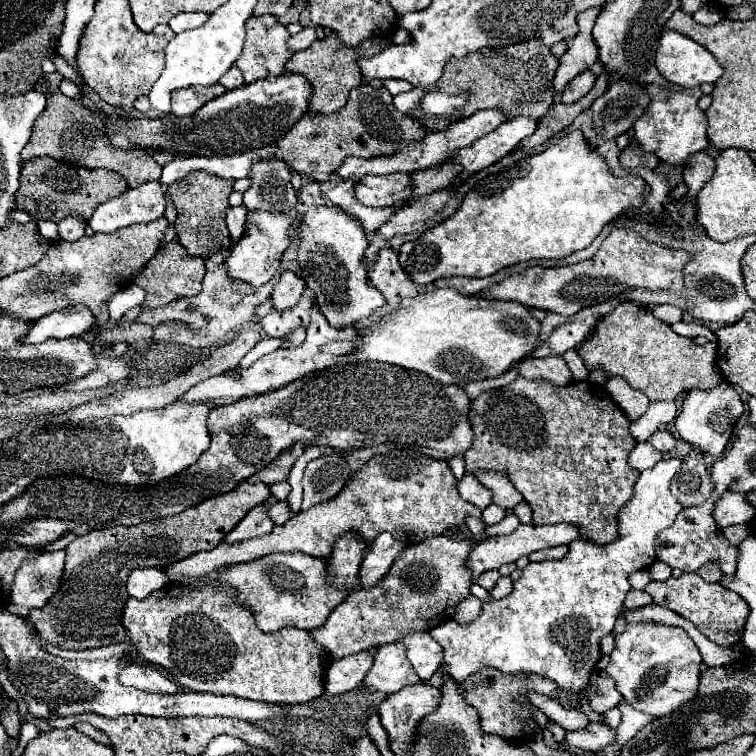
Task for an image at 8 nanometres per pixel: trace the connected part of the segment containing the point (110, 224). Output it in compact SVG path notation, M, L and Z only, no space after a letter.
M146 182L138 188L128 188L122 196L100 204L92 218L90 228L94 232L116 232L118 228L138 224L138 222L152 222L164 216L164 190L160 182Z

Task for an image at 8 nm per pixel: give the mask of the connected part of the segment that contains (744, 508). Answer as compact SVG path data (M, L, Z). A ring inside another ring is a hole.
M726 492L714 508L714 520L720 528L728 528L728 526L736 526L736 524L744 524L754 516L752 506L746 502L744 494L734 494L734 492Z

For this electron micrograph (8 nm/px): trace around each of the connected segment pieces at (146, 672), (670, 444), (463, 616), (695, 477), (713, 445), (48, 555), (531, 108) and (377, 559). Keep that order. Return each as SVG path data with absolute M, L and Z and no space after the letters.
M130 664L118 674L118 680L124 686L132 686L146 692L162 692L162 694L178 694L184 692L178 684L170 682L160 670L146 664Z
M662 430L662 432L652 434L652 436L648 438L648 442L650 442L656 450L660 450L660 452L670 452L670 450L674 448L674 444L676 444L674 436L672 436L668 430Z
M470 595L466 600L463 600L458 606L456 606L454 620L460 622L460 624L470 622L470 620L474 620L474 618L480 614L481 610L481 601L477 597Z
M704 454L686 456L678 474L672 480L672 494L682 506L698 506L712 492L710 470L704 464Z
M724 382L720 388L714 388L714 390L696 390L696 388L690 390L682 404L682 412L678 414L678 418L674 422L676 422L678 434L686 442L696 444L702 448L702 452L718 458L724 452L724 448L732 436L732 428L738 422L738 418L742 416L742 412L744 412L744 406L742 406L738 392L728 382Z
M56 550L56 552L44 552L40 554L36 560L26 562L18 572L16 572L16 580L12 586L12 594L10 594L10 612L18 614L22 618L26 618L26 614L32 608L42 608L46 604L46 600L58 590L58 582L64 570L64 550Z
M532 38L504 48L482 48L478 52L466 54L464 60L450 60L436 86L446 94L470 92L466 108L462 108L462 112L458 112L454 120L472 116L482 108L506 108L506 112L510 112L510 120L518 116L530 116L538 122L554 104L556 92L552 82L558 64L560 60L550 52L550 48L542 44L542 40Z
M382 532L380 536L376 536L369 545L366 556L362 560L358 578L362 582L362 586L374 586L392 566L394 558L404 550L404 544L400 540L396 540L392 534Z

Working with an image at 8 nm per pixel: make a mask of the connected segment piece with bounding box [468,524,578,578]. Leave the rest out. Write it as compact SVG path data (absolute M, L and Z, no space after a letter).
M520 524L518 530L514 530L508 536L498 536L498 538L486 538L476 544L476 548L468 556L468 568L472 570L474 578L478 578L486 570L500 568L506 562L516 562L520 556L528 556L536 550L560 546L560 544L570 544L572 540L578 538L578 530L572 524L554 524L554 526L536 526L536 524Z

